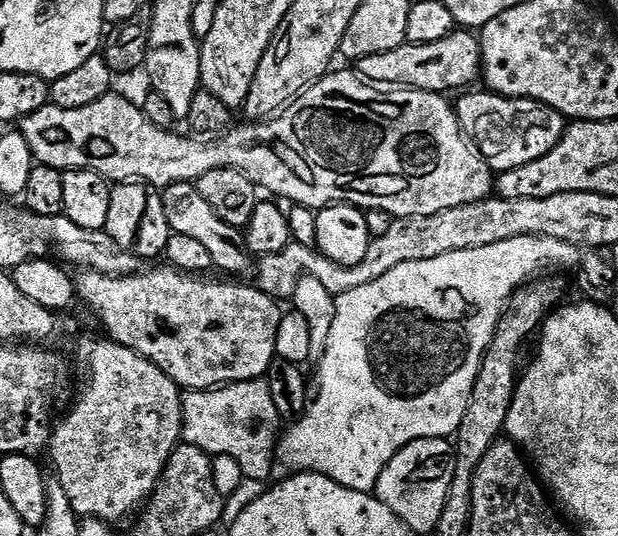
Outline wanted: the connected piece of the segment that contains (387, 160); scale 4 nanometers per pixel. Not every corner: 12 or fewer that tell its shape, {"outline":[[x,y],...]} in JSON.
{"outline":[[328,73],[204,141],[118,92],[21,119],[115,184],[217,168],[316,212],[492,197],[443,94]]}

